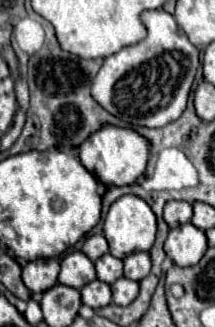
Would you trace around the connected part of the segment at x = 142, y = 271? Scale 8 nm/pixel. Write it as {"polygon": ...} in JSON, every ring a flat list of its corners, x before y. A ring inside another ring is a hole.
{"polygon":[[132,253,122,259,124,261,124,277,132,281,140,281,150,273,150,255,148,253]]}

